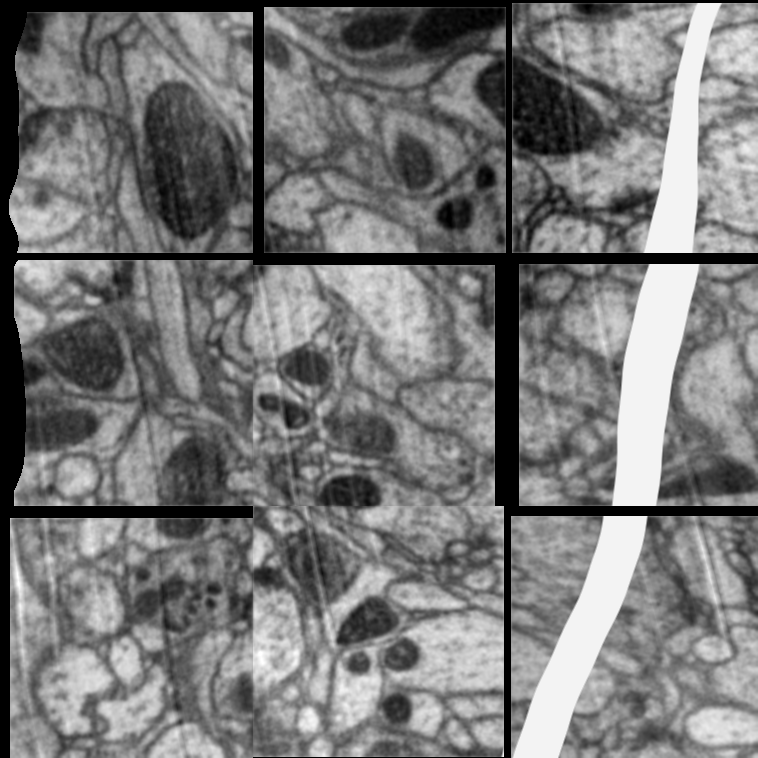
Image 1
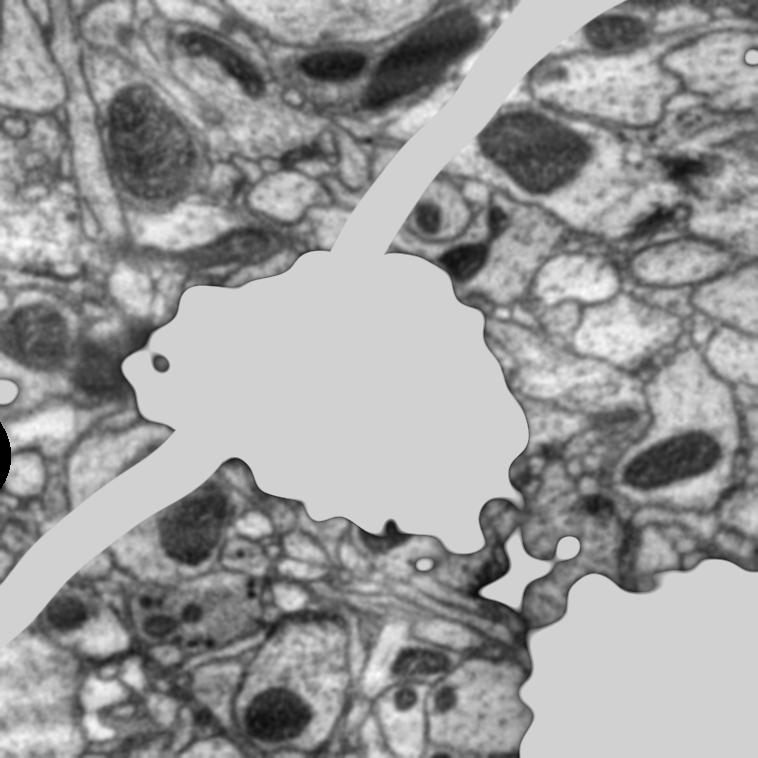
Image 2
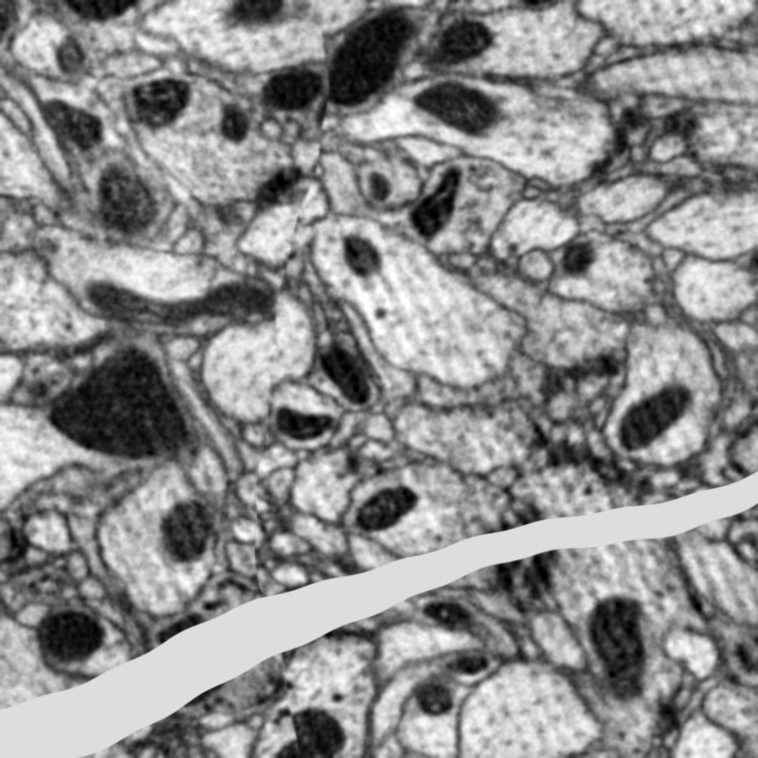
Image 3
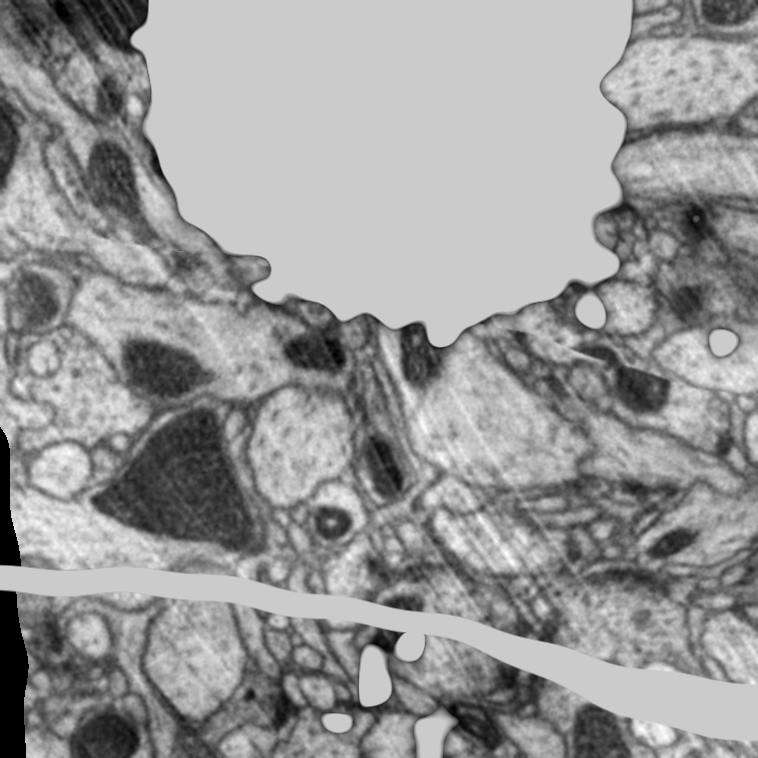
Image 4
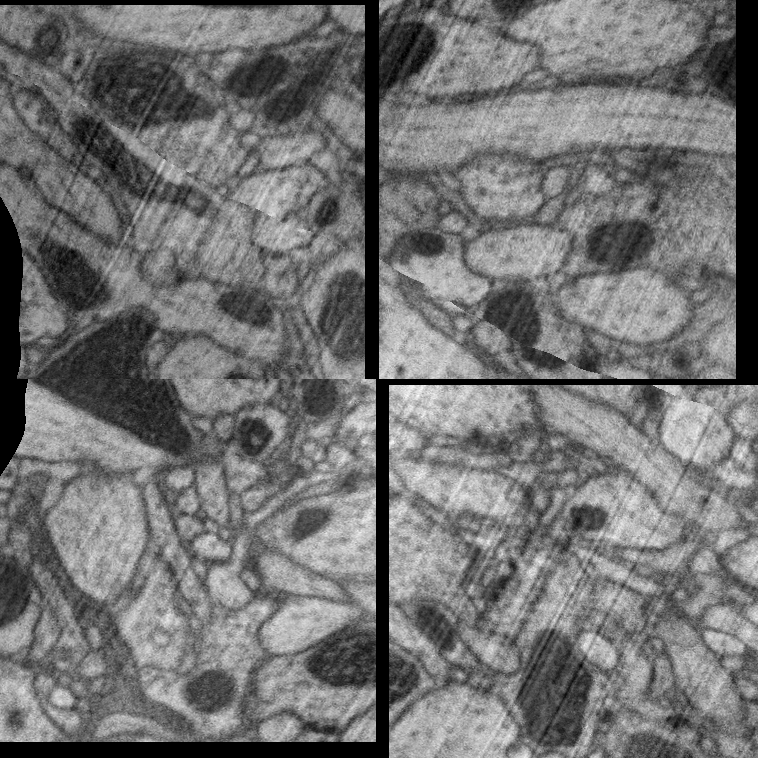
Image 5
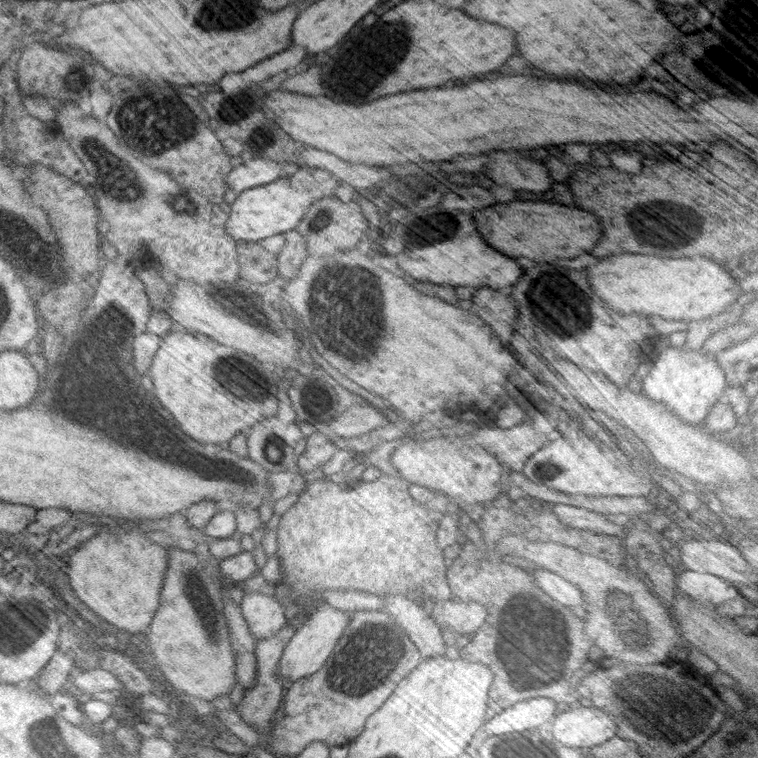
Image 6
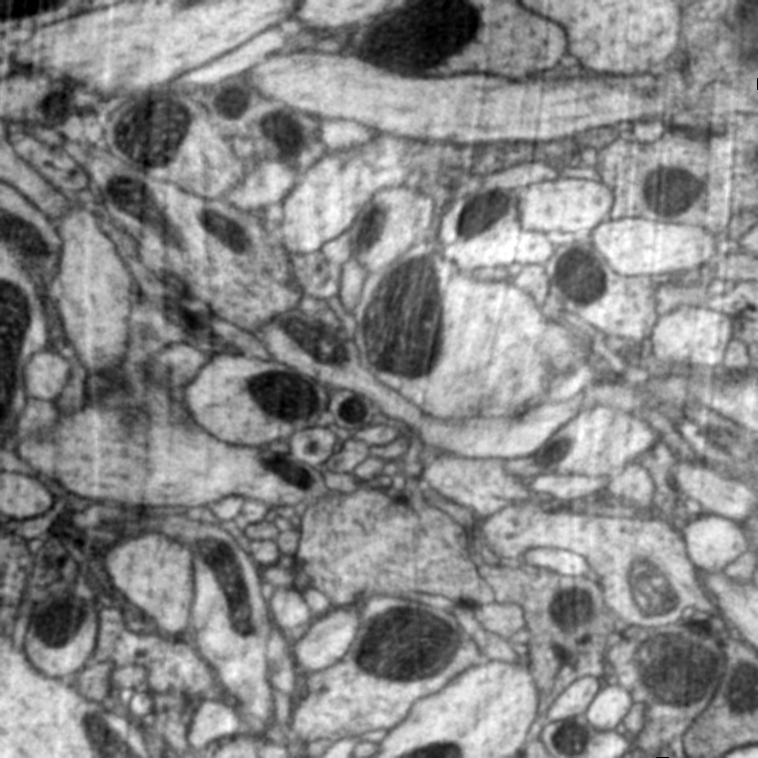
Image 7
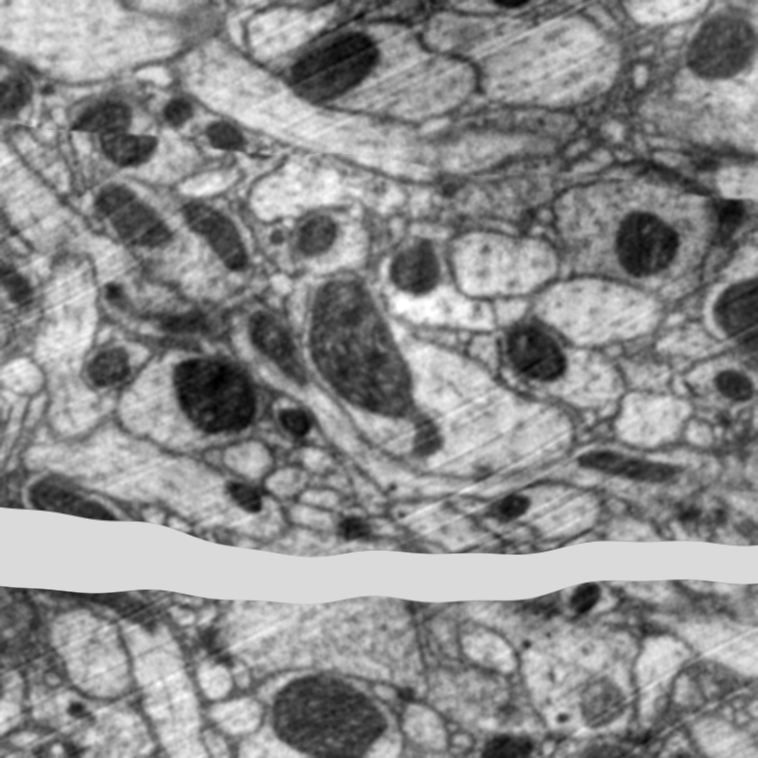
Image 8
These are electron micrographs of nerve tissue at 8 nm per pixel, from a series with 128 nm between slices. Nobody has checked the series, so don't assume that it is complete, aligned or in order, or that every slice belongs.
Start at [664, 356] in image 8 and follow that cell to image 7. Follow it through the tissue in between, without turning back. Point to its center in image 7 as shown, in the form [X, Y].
[738, 268]

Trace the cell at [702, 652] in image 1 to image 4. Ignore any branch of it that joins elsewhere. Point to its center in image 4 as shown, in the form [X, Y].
[648, 729]

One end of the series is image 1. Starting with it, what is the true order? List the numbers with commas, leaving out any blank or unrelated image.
1, 2, 3, 4, 5, 6, 7, 8

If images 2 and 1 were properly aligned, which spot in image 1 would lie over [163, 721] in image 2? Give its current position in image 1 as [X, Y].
[145, 710]

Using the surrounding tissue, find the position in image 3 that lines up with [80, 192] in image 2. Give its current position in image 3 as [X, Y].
[65, 255]

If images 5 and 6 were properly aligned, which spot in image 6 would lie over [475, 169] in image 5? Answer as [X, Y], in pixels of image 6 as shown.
[483, 145]

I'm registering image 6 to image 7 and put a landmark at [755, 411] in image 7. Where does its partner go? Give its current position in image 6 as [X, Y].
[732, 480]

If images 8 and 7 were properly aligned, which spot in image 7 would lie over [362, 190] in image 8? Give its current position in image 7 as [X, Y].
[419, 163]

